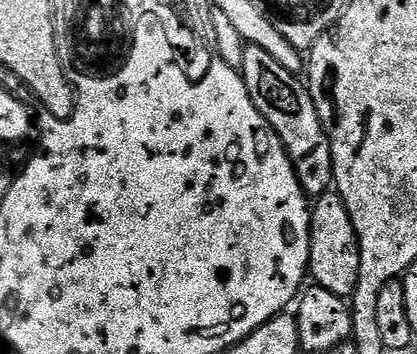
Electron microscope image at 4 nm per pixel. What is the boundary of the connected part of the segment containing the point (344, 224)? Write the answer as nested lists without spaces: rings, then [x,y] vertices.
[[[326,191],[314,200],[311,207],[310,278],[318,286],[329,289],[329,293],[350,297],[355,294],[360,265],[359,238],[353,229],[349,209],[345,209],[345,201],[339,196],[338,191]]]

